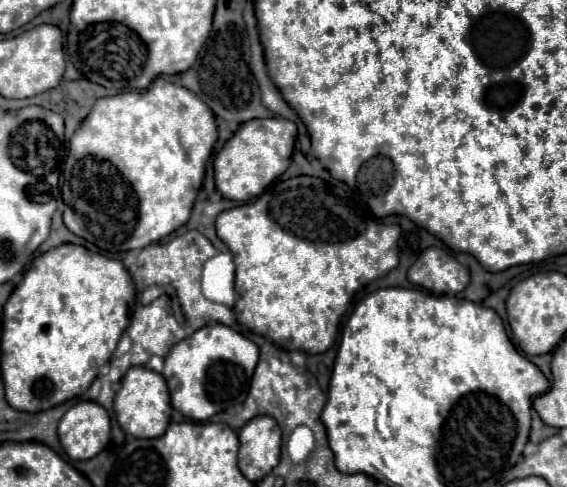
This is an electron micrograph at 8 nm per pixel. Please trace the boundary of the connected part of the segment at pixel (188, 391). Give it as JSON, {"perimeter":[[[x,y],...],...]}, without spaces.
{"perimeter":[[[225,324],[203,326],[193,336],[175,344],[165,358],[163,376],[169,386],[171,406],[183,416],[201,422],[229,406],[243,404],[257,360],[259,348],[249,338]]]}

